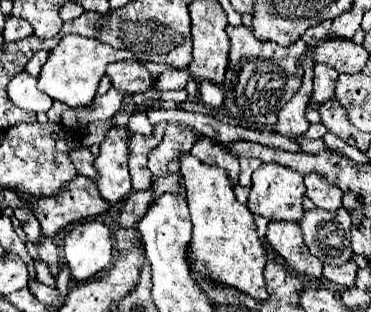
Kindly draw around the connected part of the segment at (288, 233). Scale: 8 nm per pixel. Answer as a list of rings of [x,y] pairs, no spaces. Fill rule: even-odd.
[[[270,222],[266,242],[270,248],[284,260],[286,266],[290,266],[294,272],[306,276],[306,278],[320,278],[322,276],[322,264],[318,258],[314,258],[304,240],[302,230],[298,224],[292,222]]]

